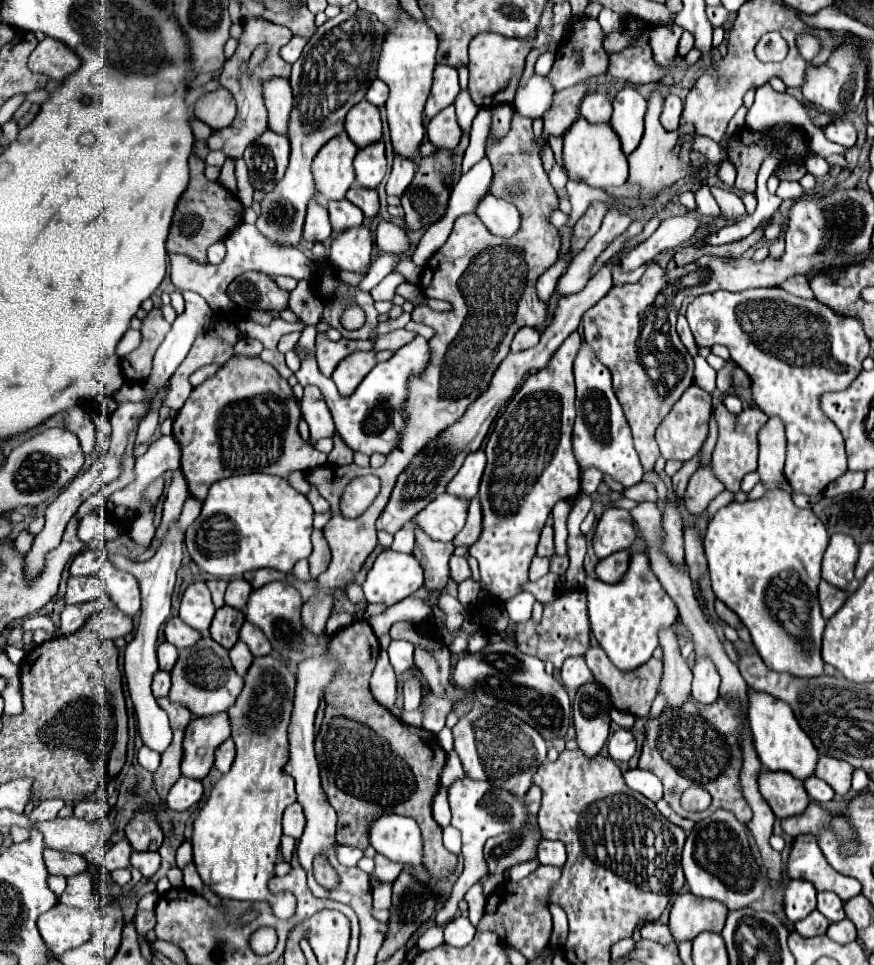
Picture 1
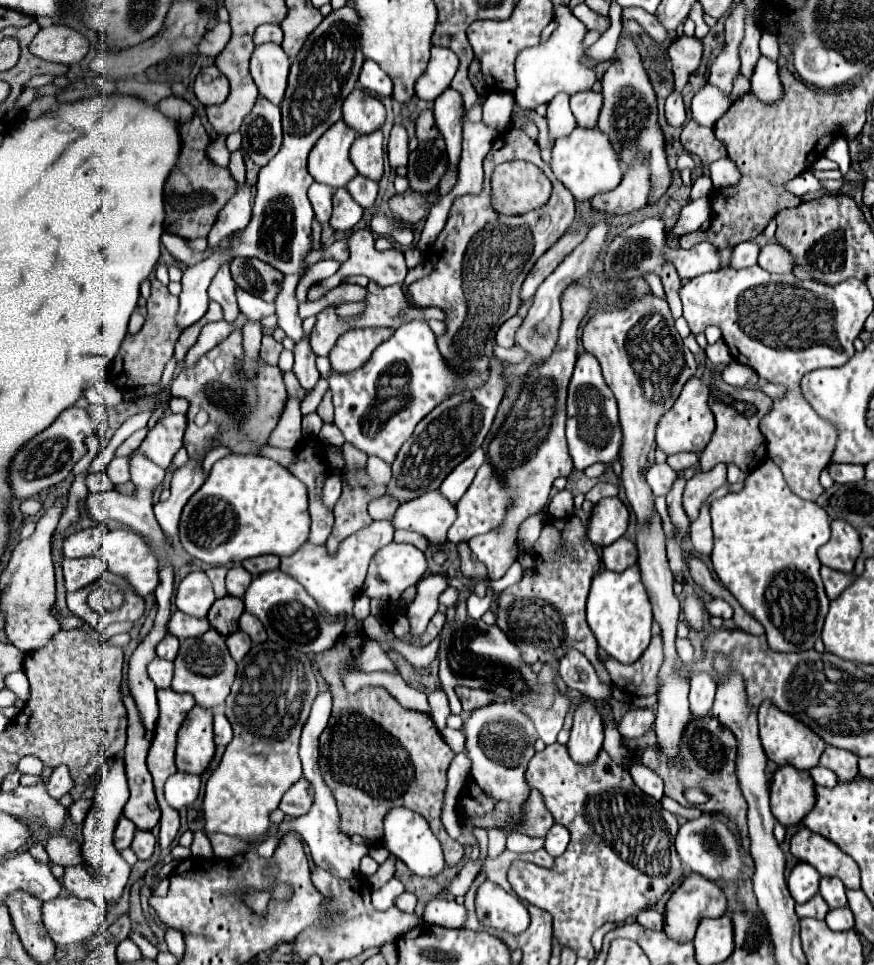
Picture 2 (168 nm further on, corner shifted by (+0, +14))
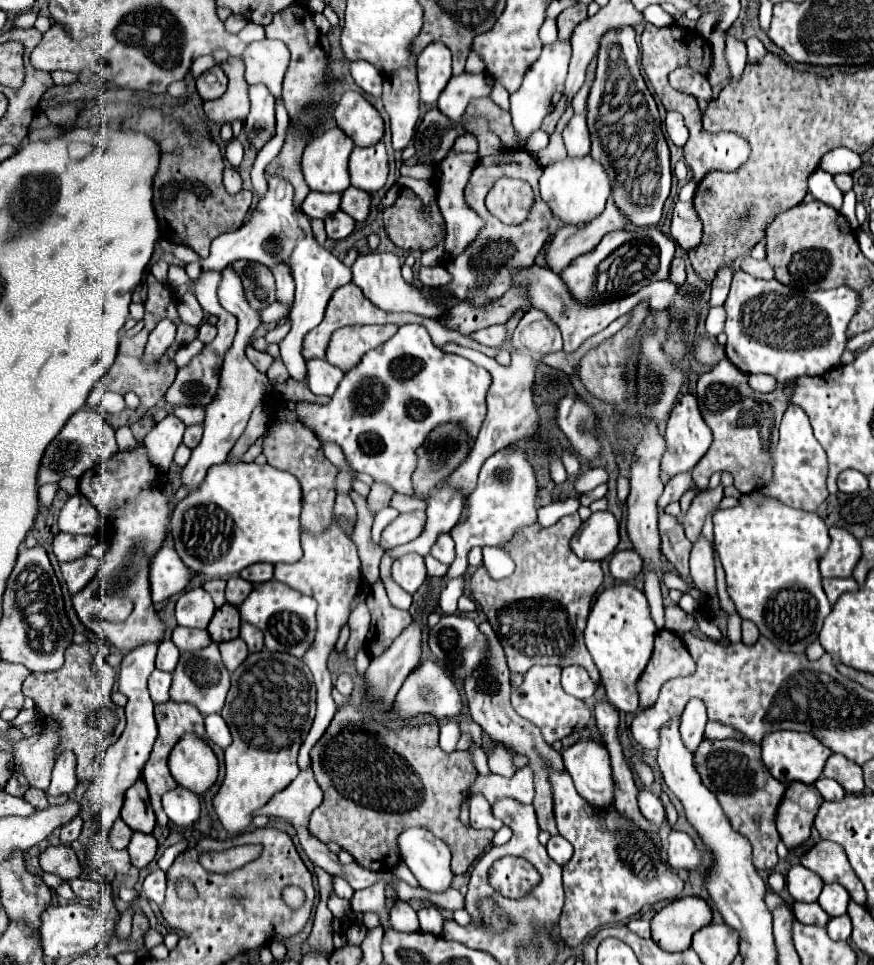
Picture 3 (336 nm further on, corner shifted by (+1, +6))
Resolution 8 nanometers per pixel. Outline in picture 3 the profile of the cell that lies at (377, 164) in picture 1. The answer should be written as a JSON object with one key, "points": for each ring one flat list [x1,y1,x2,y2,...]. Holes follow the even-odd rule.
{"points":[[382,142,368,148,354,148,350,154,350,180,352,186,376,192,384,188,388,176,388,156]]}

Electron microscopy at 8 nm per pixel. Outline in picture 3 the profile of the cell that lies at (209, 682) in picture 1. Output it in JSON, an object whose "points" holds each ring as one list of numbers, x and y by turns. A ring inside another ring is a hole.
{"points":[[212,642,206,648,194,650,194,652,182,652,176,670,172,672,172,688,170,688,170,698,174,702,188,702,194,704,204,716,208,714,218,714,224,708,224,700,230,688,230,672,226,672,222,660,220,660,220,650,218,644]]}

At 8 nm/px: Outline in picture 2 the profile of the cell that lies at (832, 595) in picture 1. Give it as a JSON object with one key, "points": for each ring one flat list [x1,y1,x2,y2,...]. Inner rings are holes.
{"points":[[821,566,821,576,825,582,825,590,827,590,829,600,835,600,855,580,855,574,845,574,845,572,827,568,827,566]]}

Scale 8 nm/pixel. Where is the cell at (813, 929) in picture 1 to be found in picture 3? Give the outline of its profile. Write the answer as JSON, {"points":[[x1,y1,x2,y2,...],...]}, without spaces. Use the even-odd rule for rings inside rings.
{"points":[[818,902,814,904,794,904,794,916,802,924,816,924,816,926,826,926,830,916,820,908]]}

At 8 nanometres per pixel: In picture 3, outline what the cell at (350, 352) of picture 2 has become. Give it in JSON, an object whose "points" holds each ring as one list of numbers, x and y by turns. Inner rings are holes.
{"points":[[392,324,340,328,338,332,334,332,328,344,326,360,336,368,340,368,342,372,348,372,362,360,362,356,368,350,374,350,382,346,386,340,390,340,396,330,398,328]]}

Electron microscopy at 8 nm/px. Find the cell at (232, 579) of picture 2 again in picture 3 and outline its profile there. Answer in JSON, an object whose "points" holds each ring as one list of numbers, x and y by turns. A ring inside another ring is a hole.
{"points":[[232,576,228,578,228,586,226,586,226,602,240,606,246,596,252,592,252,584,240,576]]}

